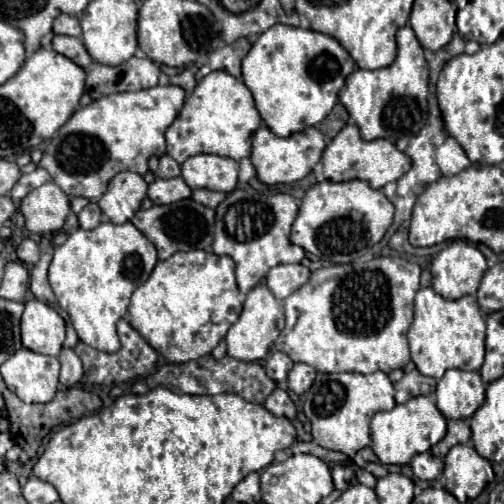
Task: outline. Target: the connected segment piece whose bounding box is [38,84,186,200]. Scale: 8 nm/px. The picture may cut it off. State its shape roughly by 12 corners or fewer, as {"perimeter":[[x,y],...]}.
{"perimeter":[[180,86],[80,106],[38,166],[98,200],[114,174],[166,154]]}

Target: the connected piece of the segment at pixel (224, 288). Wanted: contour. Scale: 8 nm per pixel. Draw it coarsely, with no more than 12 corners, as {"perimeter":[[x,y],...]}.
{"perimeter":[[228,256],[158,260],[121,319],[168,362],[242,312]]}

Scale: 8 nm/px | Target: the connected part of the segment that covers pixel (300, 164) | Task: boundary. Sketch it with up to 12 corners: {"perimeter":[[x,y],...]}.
{"perimeter":[[260,126],[250,160],[260,182],[310,174],[326,148],[318,128],[288,138]]}

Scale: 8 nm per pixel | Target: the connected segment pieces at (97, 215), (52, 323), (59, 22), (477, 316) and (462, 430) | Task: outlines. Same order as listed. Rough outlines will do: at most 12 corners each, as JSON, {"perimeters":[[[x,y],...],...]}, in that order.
{"perimeters":[[[96,202],[78,214],[80,228],[96,228],[102,212]],[[26,302],[24,348],[58,356],[64,320],[48,304]],[[60,14],[54,34],[82,36],[78,18]],[[420,288],[408,330],[418,372],[478,370],[486,318],[476,296]],[[448,420],[445,437],[431,448],[445,457],[457,444],[470,440],[466,420]]]}

